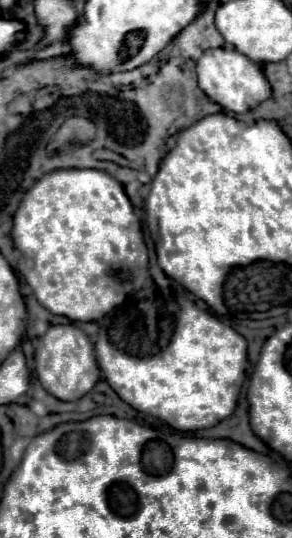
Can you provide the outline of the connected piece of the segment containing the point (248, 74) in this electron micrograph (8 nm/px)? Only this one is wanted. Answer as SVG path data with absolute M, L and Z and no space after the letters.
M231 46L207 50L197 62L197 76L199 76L201 90L213 102L221 104L223 110L231 110L235 114L247 112L249 108L259 106L263 100L267 100L271 96L271 86L269 86L265 74L261 72L261 68Z

